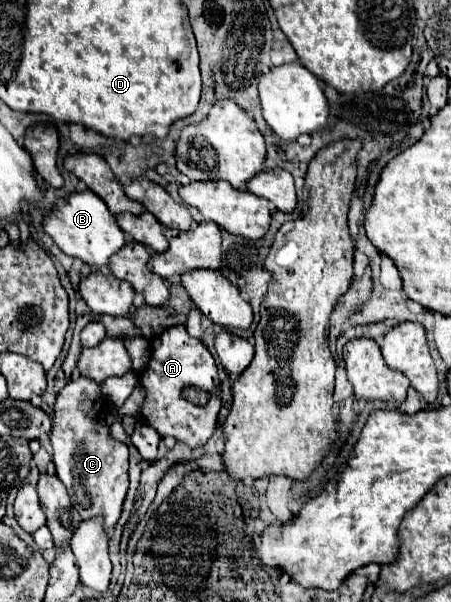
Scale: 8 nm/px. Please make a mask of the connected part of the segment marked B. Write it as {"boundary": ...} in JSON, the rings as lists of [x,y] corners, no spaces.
{"boundary":[[[91,190],[75,192],[69,198],[59,200],[53,208],[53,214],[43,220],[43,228],[67,256],[79,258],[91,268],[109,268],[111,256],[125,246],[125,234],[121,232],[115,216]]]}

